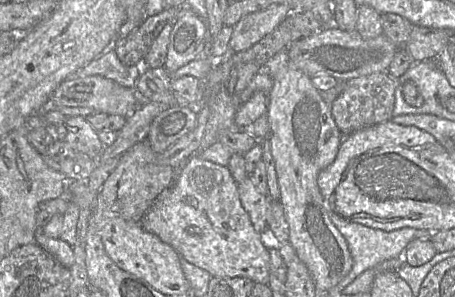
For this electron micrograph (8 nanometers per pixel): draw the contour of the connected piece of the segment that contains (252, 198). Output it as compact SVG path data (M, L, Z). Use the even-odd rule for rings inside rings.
M250 176L238 183L237 187L241 204L248 213L255 230L258 233L263 233L268 228L270 197L261 194L256 189Z

